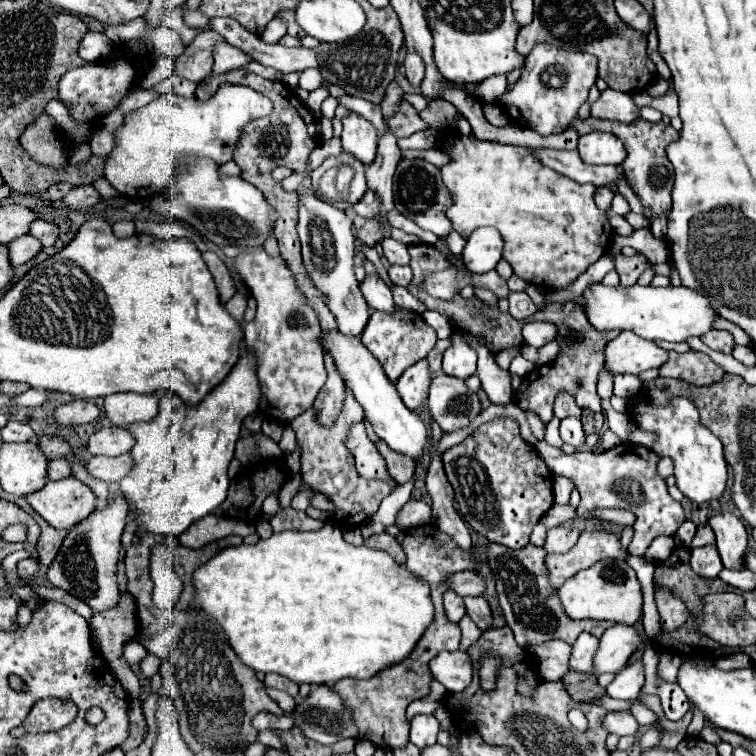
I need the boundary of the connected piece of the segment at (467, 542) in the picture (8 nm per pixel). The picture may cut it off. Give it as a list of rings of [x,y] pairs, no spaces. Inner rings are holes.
[[[439,456],[431,460],[429,472],[427,472],[427,492],[431,494],[431,500],[433,500],[433,524],[441,532],[449,534],[461,550],[471,552],[473,550],[471,536],[465,522],[453,508],[453,488],[443,472],[443,464]]]

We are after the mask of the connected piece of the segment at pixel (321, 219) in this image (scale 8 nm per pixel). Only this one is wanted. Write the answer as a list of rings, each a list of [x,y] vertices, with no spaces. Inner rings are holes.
[[[303,184],[297,188],[297,194],[299,194],[297,232],[303,248],[303,264],[307,268],[307,274],[313,280],[313,284],[327,296],[327,306],[335,314],[341,332],[359,336],[369,320],[369,312],[353,272],[355,238],[351,232],[351,218],[343,210],[337,210],[333,204],[323,202],[319,196],[315,196],[313,190],[307,190]]]

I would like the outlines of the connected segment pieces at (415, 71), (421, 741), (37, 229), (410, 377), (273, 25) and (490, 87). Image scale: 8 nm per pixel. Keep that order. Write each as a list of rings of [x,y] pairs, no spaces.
[[[407,52],[405,62],[403,62],[405,70],[407,70],[407,78],[413,86],[419,86],[423,76],[425,76],[425,62],[417,52]]]
[[[417,714],[411,720],[411,742],[417,748],[427,748],[437,742],[441,724],[433,714]]]
[[[35,220],[31,226],[29,226],[29,234],[35,236],[37,240],[41,240],[43,246],[53,246],[57,242],[57,234],[59,234],[59,228],[45,222],[45,220]]]
[[[419,360],[417,364],[413,364],[411,368],[407,368],[407,372],[403,372],[403,376],[397,380],[395,388],[403,400],[403,404],[409,410],[417,410],[429,394],[429,384],[433,380],[433,372],[429,368],[427,360]]]
[[[273,18],[269,24],[267,24],[267,28],[265,28],[265,32],[261,34],[261,40],[263,42],[267,42],[267,44],[275,44],[275,42],[279,42],[279,38],[281,38],[281,20],[279,18]]]
[[[497,74],[491,76],[487,80],[483,80],[477,88],[475,88],[475,96],[481,98],[481,102],[493,102],[495,96],[499,96],[503,92],[503,88],[507,88],[507,76],[505,74]]]

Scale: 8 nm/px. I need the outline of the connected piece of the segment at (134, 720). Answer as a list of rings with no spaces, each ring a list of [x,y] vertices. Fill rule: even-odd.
[[[139,700],[131,702],[129,720],[131,720],[131,736],[123,742],[123,746],[121,746],[123,752],[135,750],[145,740],[145,736],[147,736],[147,722],[145,722],[145,716],[141,712],[141,702]]]

